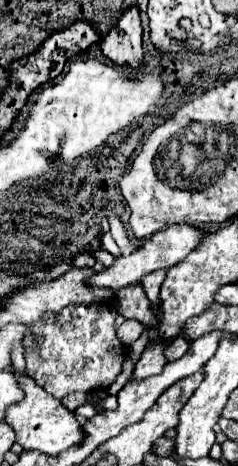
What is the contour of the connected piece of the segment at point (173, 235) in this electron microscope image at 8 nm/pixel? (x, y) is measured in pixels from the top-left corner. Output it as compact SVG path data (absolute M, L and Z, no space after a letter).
M178 224L178 226L170 226L166 230L160 230L156 232L152 238L148 238L136 252L128 254L128 256L120 256L116 258L116 262L110 266L110 268L104 268L102 272L98 272L96 276L92 276L88 280L88 284L92 286L100 286L100 288L124 288L124 286L130 286L130 284L136 284L140 282L146 274L154 272L154 270L160 270L160 268L172 268L176 266L178 262L182 262L190 252L194 252L196 246L200 246L200 240L206 238L208 234L202 230L202 228L196 228L196 226L190 226L190 224Z

